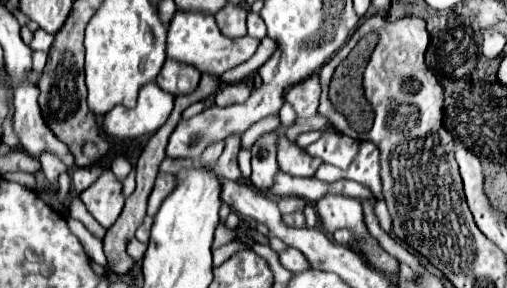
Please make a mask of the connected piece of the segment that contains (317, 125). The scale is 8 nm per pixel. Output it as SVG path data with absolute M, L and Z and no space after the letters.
M312 75L288 89L286 101L296 111L296 121L284 129L284 135L290 143L296 143L298 135L308 131L316 131L316 129L336 131L334 125L324 115L318 113L318 97L320 97L318 75Z

